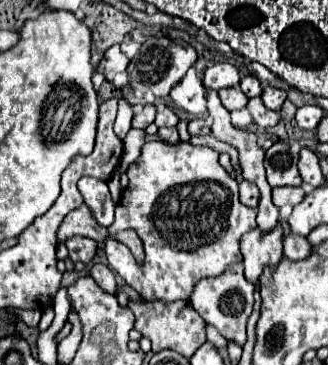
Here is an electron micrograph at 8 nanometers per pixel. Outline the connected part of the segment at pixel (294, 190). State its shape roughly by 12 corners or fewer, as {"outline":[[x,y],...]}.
{"outline":[[278,187],[272,191],[278,209],[298,205],[304,187]]}

